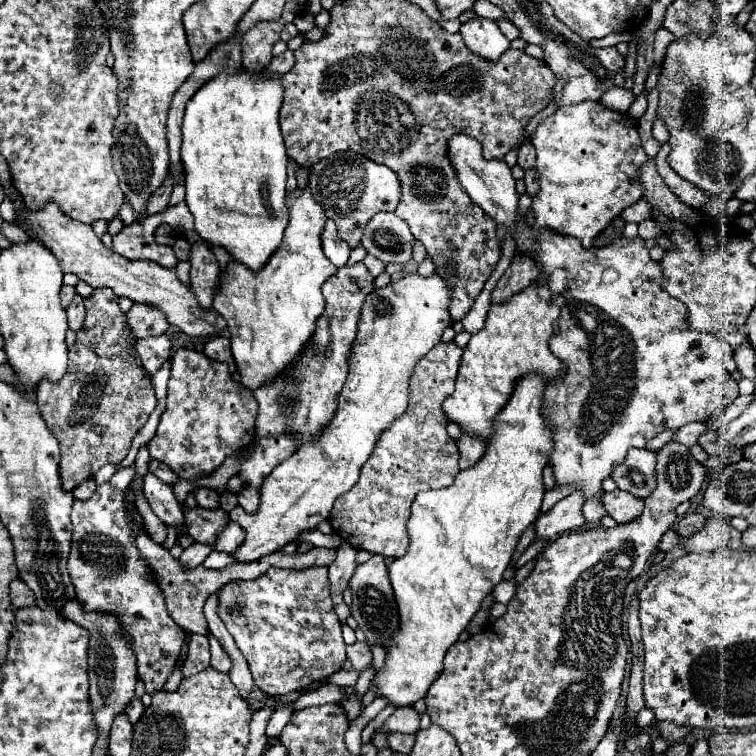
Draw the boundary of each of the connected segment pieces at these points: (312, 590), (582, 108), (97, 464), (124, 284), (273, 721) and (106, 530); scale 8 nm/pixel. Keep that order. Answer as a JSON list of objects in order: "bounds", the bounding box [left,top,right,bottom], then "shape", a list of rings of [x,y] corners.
[{"bounds":[219,566,345,694],"shape":[[[313,566],[305,570],[283,570],[269,568],[265,576],[257,580],[237,580],[229,582],[219,590],[219,618],[243,652],[249,668],[253,672],[255,684],[267,694],[289,694],[311,686],[317,680],[331,676],[341,670],[345,662],[345,642],[341,636],[341,622],[333,612],[333,602],[329,596],[329,578],[325,566]]]},{"bounds":[531,100,647,248],"shape":[[[585,100],[581,104],[563,106],[553,116],[545,118],[531,142],[537,150],[537,170],[539,170],[539,194],[533,196],[533,212],[537,228],[551,228],[559,234],[569,234],[581,240],[585,248],[593,246],[593,238],[627,206],[641,200],[643,188],[637,178],[639,166],[647,160],[647,154],[641,146],[641,138],[637,134],[637,122],[621,112],[605,108],[601,102]]]},{"bounds":[35,290,157,490],"shape":[[[95,290],[91,298],[85,300],[87,318],[83,328],[79,330],[77,342],[69,348],[69,370],[57,382],[41,380],[35,388],[35,398],[41,410],[43,420],[47,422],[53,436],[59,440],[61,460],[59,460],[59,474],[61,484],[65,490],[73,490],[83,480],[89,480],[97,474],[97,470],[105,464],[119,464],[135,438],[135,434],[143,428],[149,414],[157,406],[157,398],[153,392],[151,376],[141,366],[141,360],[127,340],[131,330],[127,326],[125,314],[117,306],[117,296],[109,290]]]},{"bounds":[15,202,227,336],"shape":[[[53,202],[45,204],[45,208],[41,210],[23,206],[21,212],[15,214],[15,222],[25,230],[31,230],[31,234],[35,234],[47,248],[51,248],[51,252],[61,260],[63,272],[79,276],[79,280],[87,282],[93,288],[111,288],[119,298],[125,296],[133,302],[153,304],[155,308],[161,308],[169,324],[177,326],[189,336],[215,336],[227,326],[217,310],[203,310],[199,306],[189,286],[179,282],[175,270],[163,268],[151,260],[125,260],[123,256],[117,256],[117,252],[103,246],[101,238],[97,238],[89,224],[81,224],[71,216],[65,216],[65,212],[61,212],[61,208],[57,208],[57,204]]]},{"bounds":[267,702,295,738],"shape":[[[291,702],[275,708],[273,714],[271,714],[271,718],[269,718],[269,722],[267,722],[267,736],[269,738],[277,738],[281,734],[281,730],[285,728],[285,724],[289,722],[289,718],[293,716],[293,712],[295,710],[293,710]]]},{"bounds":[69,484,185,694],"shape":[[[111,484],[97,486],[89,500],[75,500],[71,510],[73,542],[69,554],[69,576],[77,598],[85,610],[105,610],[121,618],[133,638],[139,678],[145,680],[147,694],[163,688],[185,646],[185,632],[169,618],[161,590],[153,584],[151,572],[135,548],[133,520],[123,506],[125,492]]]}]

